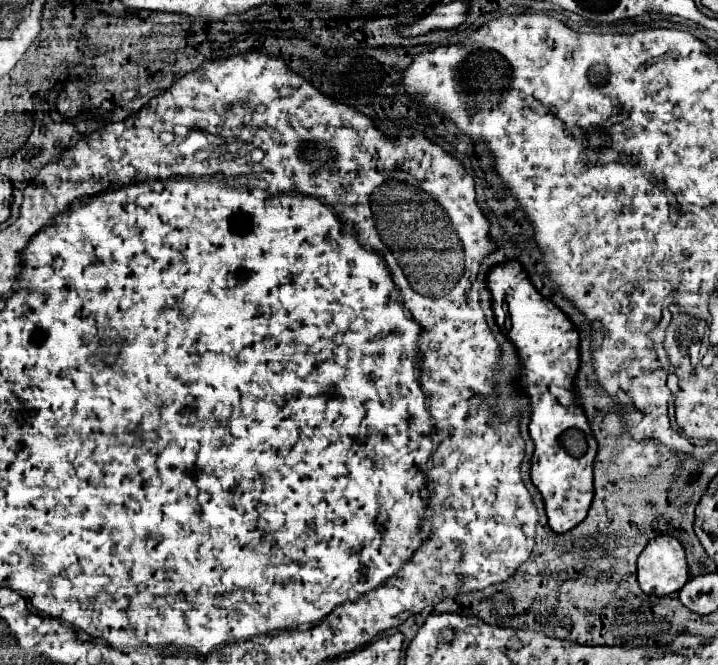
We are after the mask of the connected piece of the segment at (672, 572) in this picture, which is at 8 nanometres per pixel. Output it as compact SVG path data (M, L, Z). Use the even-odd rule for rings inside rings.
M671 536L651 540L637 560L637 582L645 594L667 596L679 592L689 580L685 550Z

